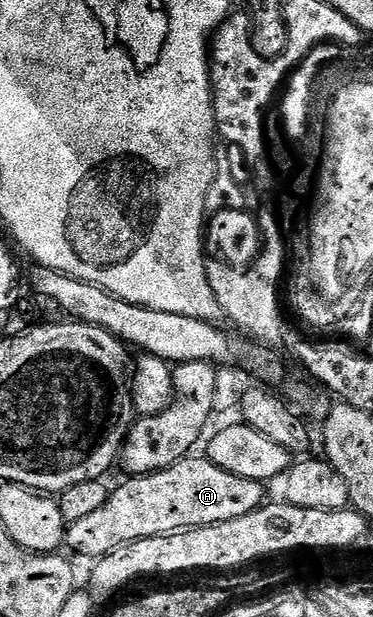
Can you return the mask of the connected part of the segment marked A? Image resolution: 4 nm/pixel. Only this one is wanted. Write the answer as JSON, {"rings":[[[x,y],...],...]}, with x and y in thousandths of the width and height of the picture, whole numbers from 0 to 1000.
{"rings":[[[493,742],[450,760],[405,770],[330,775],[330,783],[298,794],[276,823],[257,825],[257,831],[241,833],[239,838],[214,838],[214,844],[180,853],[174,885],[190,887],[209,900],[233,900],[241,909],[260,909],[273,901],[322,890],[322,883],[343,883],[386,870],[461,867],[469,861],[509,861],[517,854],[633,844],[633,838],[657,838],[716,814],[718,804],[710,796],[716,791],[697,780],[676,780],[676,773],[633,773],[633,767],[590,760],[590,754],[579,754],[558,742],[520,742]]]}

